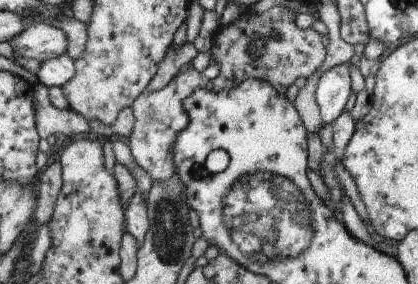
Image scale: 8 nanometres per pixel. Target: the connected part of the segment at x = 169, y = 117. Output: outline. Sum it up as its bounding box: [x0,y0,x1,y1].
[128,68,202,182]

